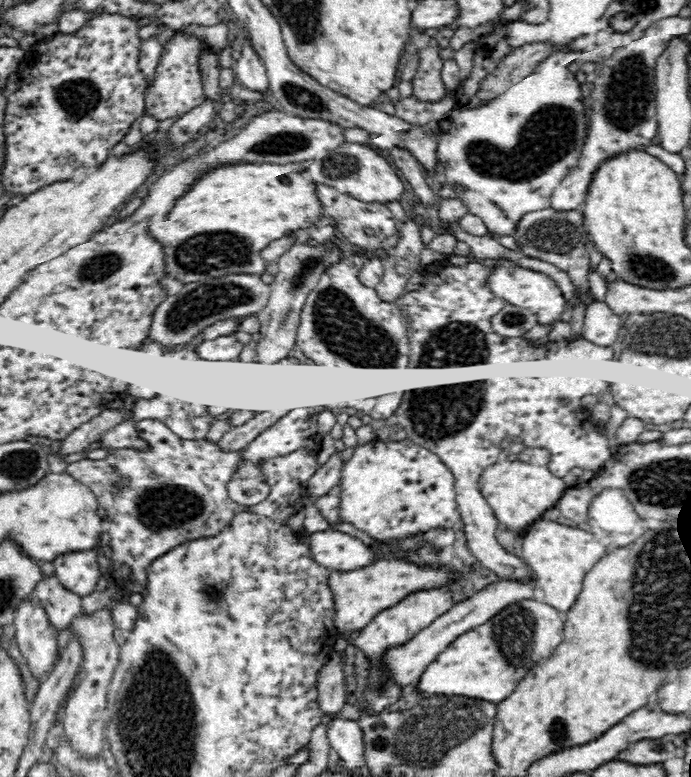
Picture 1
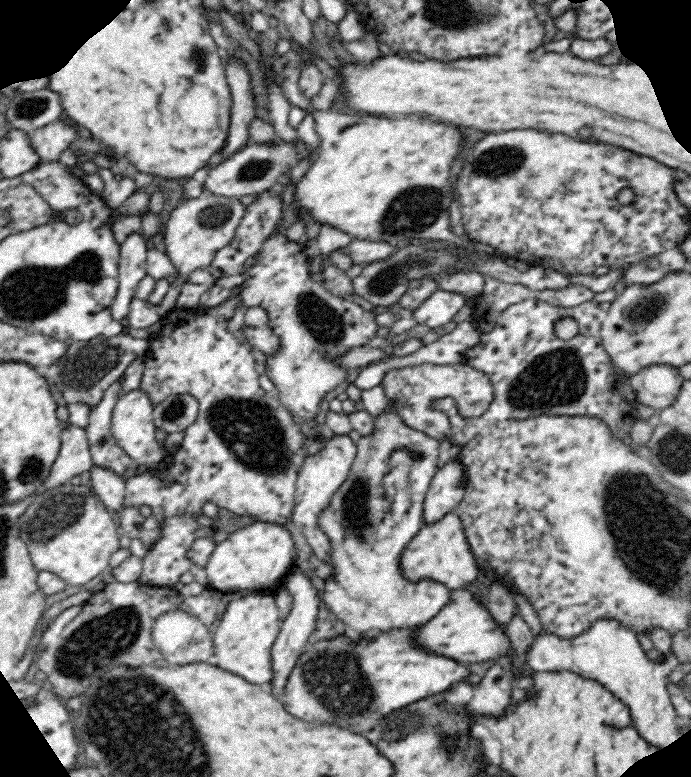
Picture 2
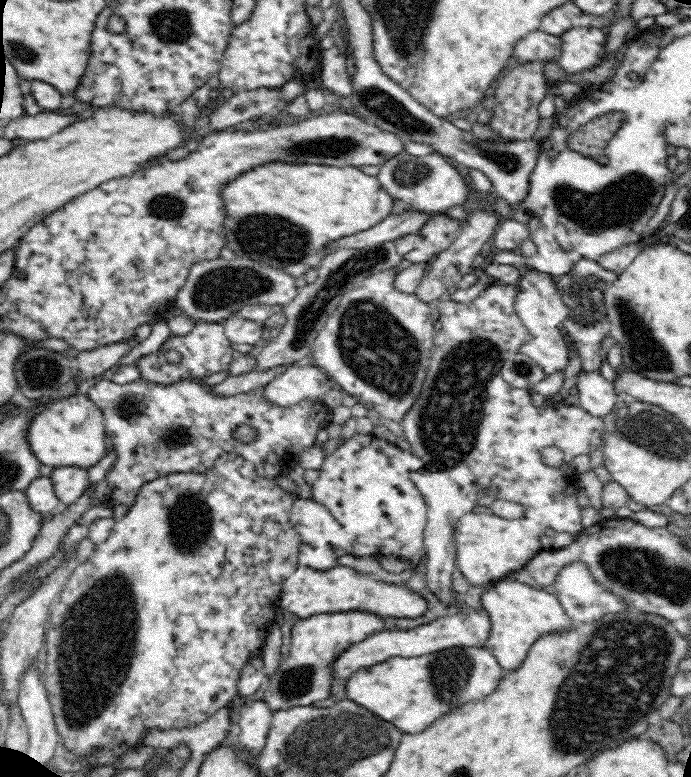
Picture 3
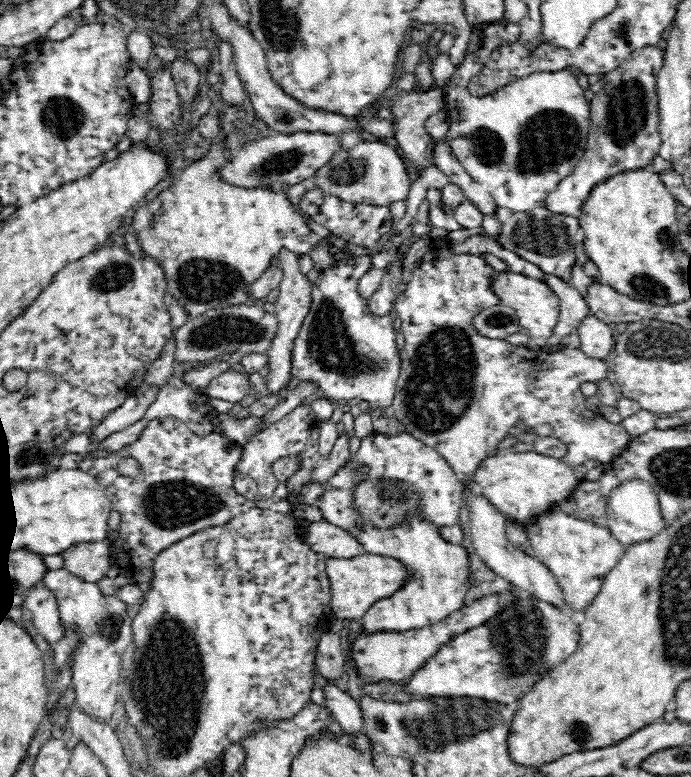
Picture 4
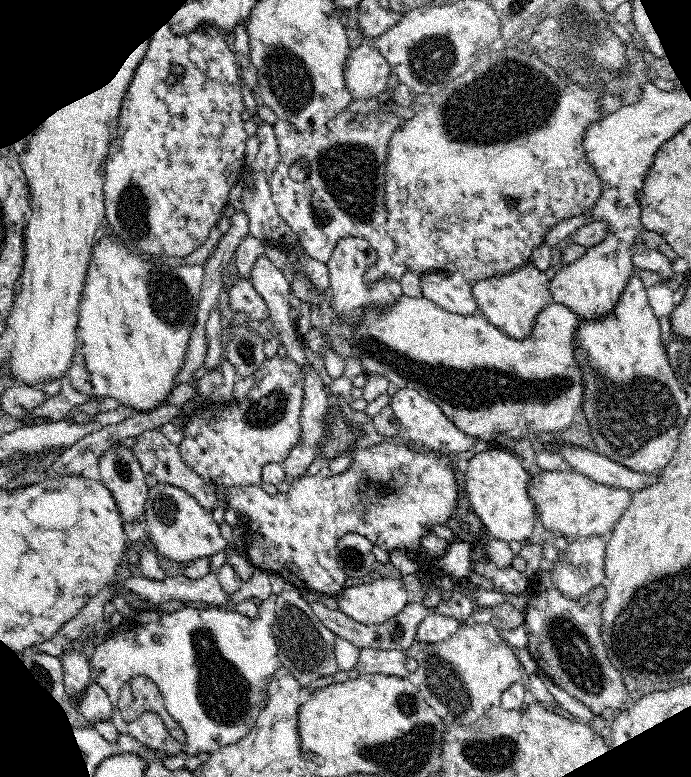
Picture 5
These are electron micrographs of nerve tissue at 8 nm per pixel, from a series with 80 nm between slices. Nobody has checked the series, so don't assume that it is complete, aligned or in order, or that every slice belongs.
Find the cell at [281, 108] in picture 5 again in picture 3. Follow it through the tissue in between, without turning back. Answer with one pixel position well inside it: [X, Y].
[69, 433]

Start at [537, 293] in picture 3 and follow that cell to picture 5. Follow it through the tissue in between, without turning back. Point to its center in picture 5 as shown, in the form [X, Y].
[373, 602]

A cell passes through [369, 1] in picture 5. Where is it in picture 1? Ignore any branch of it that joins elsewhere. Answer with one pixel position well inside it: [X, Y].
[39, 643]

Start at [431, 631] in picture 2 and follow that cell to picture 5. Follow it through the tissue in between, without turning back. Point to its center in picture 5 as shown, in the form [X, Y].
[621, 145]

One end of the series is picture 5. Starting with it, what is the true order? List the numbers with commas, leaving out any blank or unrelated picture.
5, 2, 4, 1, 3

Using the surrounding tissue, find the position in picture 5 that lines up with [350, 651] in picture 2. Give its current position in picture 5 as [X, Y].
[607, 405]

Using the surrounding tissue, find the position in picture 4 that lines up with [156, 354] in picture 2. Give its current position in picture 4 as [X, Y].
[475, 260]

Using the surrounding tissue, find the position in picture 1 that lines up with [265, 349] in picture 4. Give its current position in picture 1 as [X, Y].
[263, 312]

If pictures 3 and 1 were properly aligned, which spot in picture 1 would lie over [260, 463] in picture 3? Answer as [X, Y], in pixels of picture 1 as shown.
[274, 513]

